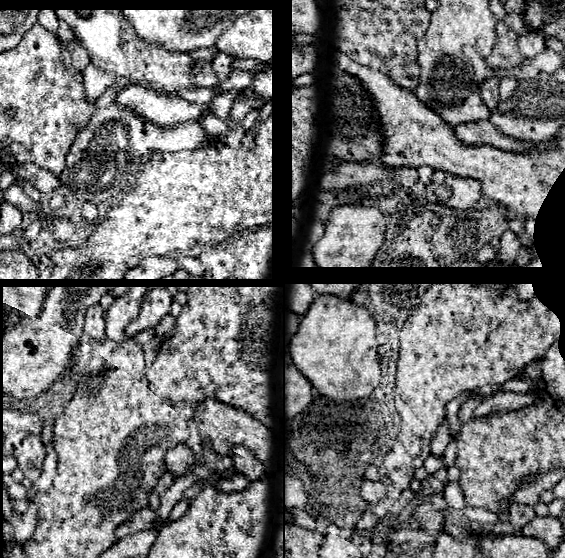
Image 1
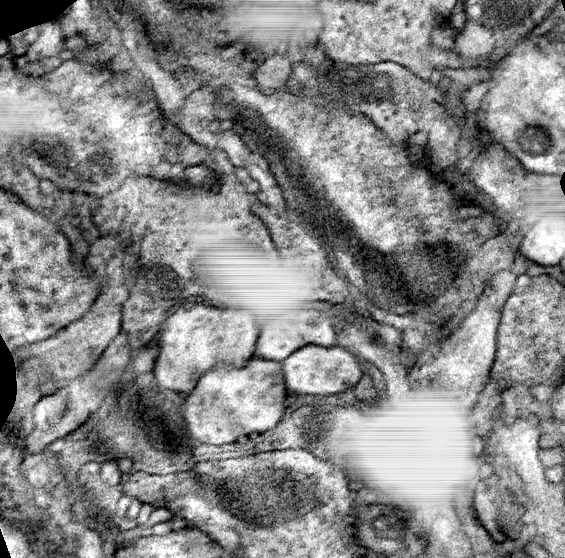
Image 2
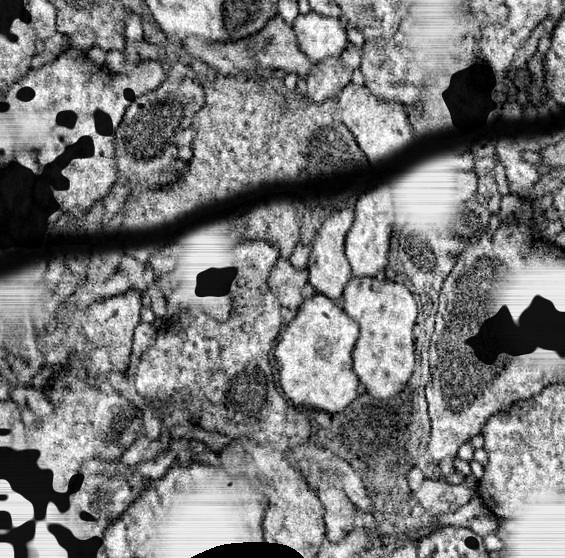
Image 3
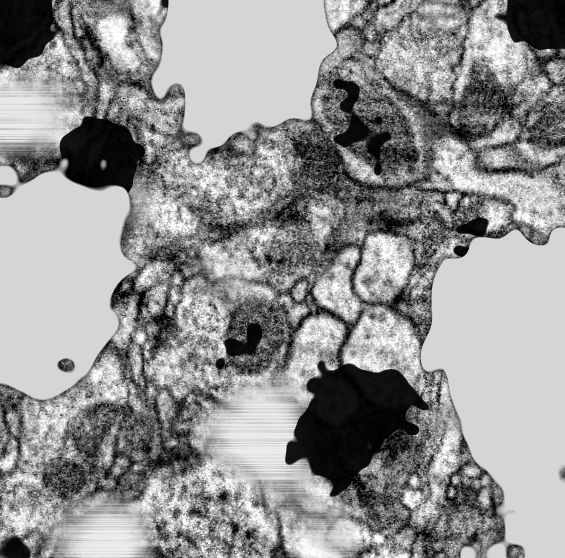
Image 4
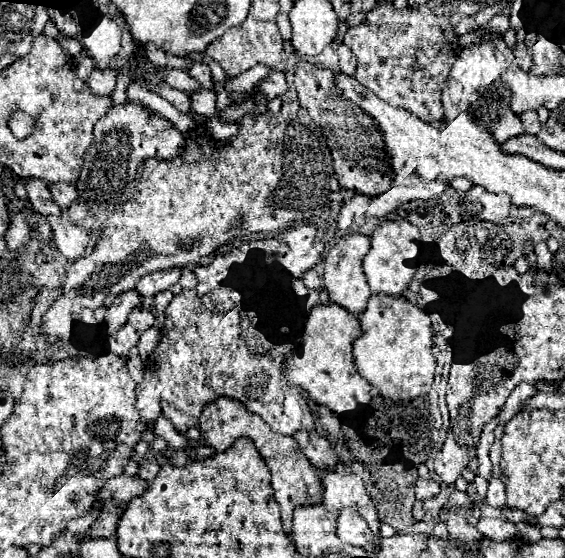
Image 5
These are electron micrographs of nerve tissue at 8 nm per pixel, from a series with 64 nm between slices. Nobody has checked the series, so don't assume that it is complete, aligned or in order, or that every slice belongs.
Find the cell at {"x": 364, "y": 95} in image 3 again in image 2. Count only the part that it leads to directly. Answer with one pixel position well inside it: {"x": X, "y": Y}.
{"x": 461, "y": 362}

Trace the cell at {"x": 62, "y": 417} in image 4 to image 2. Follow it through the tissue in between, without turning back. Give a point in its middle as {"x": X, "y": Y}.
{"x": 87, "y": 133}

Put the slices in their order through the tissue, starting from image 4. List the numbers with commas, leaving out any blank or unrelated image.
4, 1, 5, 2, 3

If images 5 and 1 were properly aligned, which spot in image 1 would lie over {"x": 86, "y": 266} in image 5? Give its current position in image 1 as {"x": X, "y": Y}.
{"x": 76, "y": 255}

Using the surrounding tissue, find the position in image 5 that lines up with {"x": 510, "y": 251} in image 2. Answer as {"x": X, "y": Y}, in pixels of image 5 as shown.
{"x": 312, "y": 64}

